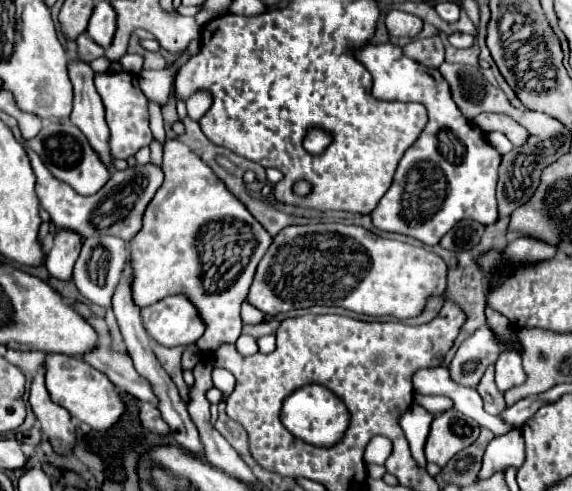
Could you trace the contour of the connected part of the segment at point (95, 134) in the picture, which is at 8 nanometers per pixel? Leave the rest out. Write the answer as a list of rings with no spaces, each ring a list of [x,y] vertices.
[[[71,48],[71,60],[67,64],[69,70],[69,78],[73,84],[73,94],[75,94],[75,102],[73,102],[73,112],[71,112],[71,124],[75,124],[89,140],[91,148],[95,150],[95,154],[99,156],[101,162],[105,162],[105,166],[109,170],[113,170],[113,156],[109,152],[109,128],[105,122],[105,108],[103,102],[93,86],[93,76],[95,72],[91,70],[91,66],[83,60],[77,60],[73,48]]]

